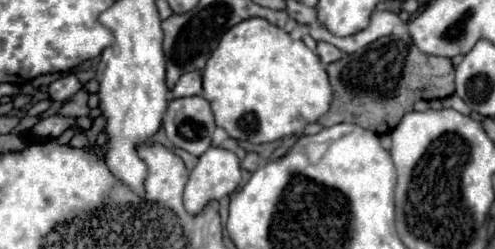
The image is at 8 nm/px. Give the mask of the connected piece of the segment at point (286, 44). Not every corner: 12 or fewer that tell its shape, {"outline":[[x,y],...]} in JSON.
{"outline":[[267,19],[203,69],[217,127],[299,135],[333,101],[319,55]]}

